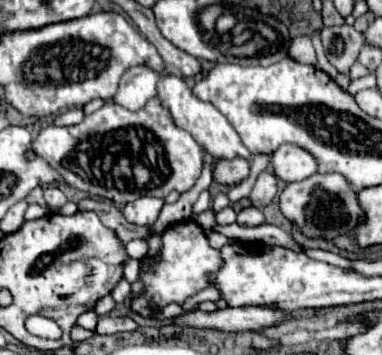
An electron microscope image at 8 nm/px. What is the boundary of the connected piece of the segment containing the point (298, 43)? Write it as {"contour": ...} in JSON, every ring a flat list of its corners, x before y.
{"contour":[[297,36,291,44,291,52,289,56,301,64,317,64,317,56,315,56,315,48,311,44,309,36]]}

